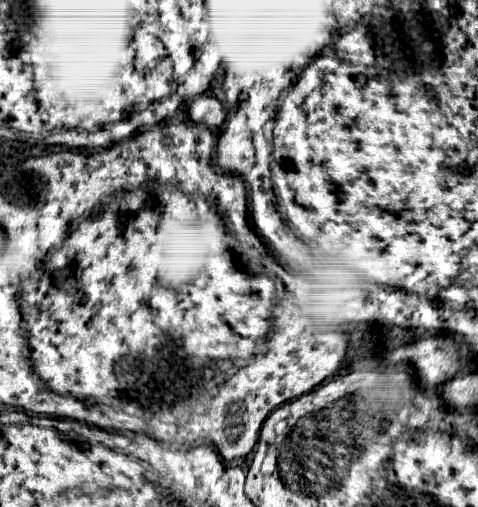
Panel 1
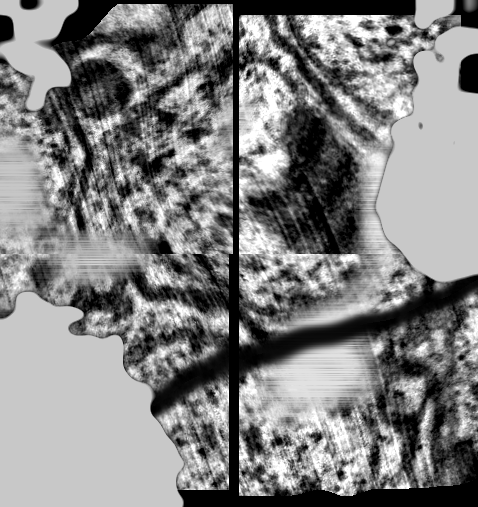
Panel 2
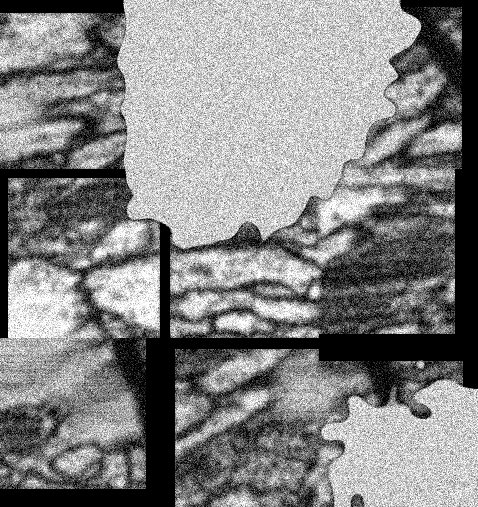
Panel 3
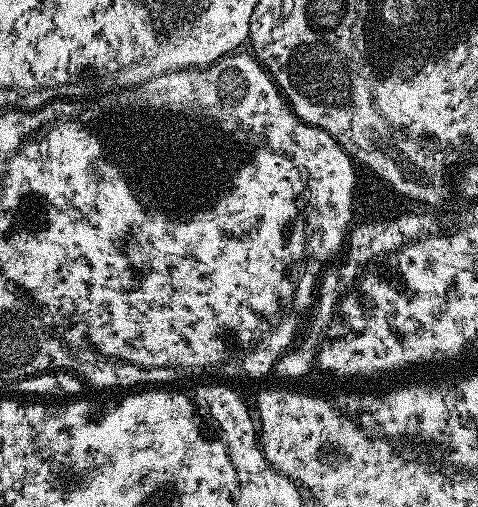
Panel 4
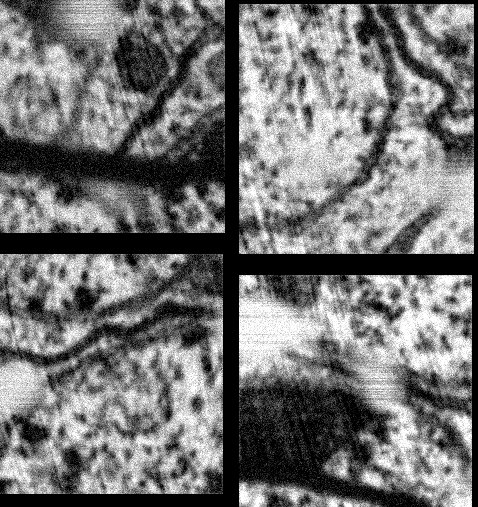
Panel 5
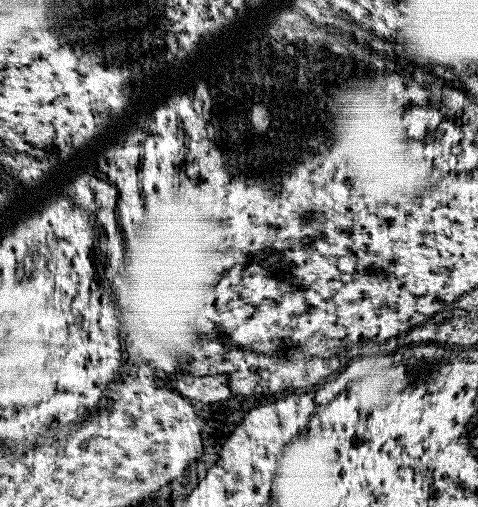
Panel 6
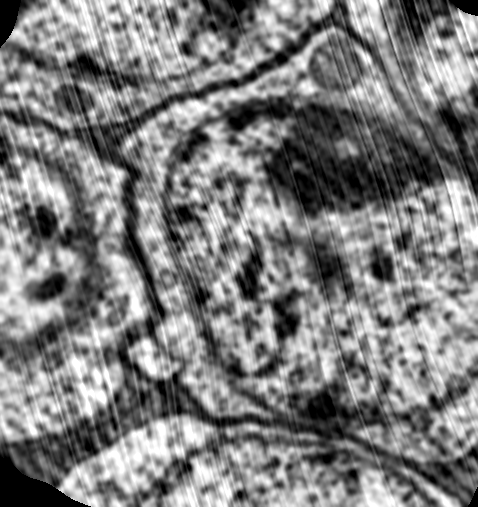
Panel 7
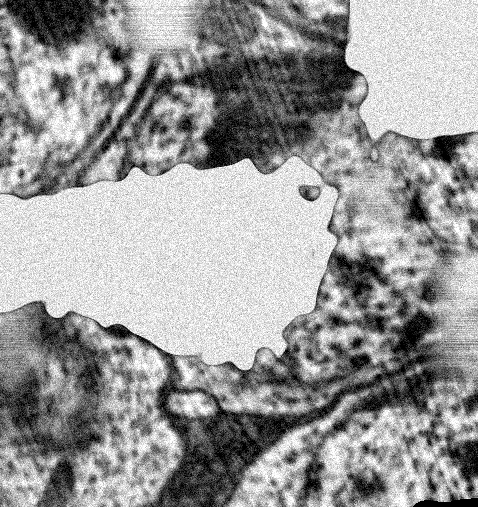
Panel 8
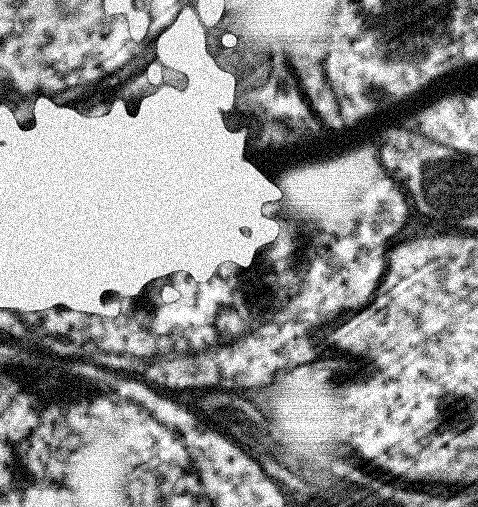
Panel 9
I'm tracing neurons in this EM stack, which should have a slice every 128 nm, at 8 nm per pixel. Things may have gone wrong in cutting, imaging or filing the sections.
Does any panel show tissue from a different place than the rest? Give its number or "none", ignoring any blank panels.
3

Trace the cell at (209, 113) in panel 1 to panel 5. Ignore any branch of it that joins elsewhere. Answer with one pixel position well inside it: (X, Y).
(465, 124)

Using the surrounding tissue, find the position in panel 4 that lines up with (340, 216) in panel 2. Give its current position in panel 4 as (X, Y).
(184, 152)

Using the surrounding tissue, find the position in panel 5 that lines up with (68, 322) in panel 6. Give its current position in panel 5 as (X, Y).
(317, 80)

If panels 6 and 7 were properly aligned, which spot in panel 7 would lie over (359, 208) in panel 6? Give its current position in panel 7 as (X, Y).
(371, 275)

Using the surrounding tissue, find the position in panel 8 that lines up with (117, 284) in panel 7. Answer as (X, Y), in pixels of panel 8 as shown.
(142, 356)

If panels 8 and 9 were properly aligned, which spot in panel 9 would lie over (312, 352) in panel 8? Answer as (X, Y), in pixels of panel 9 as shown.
(152, 316)

